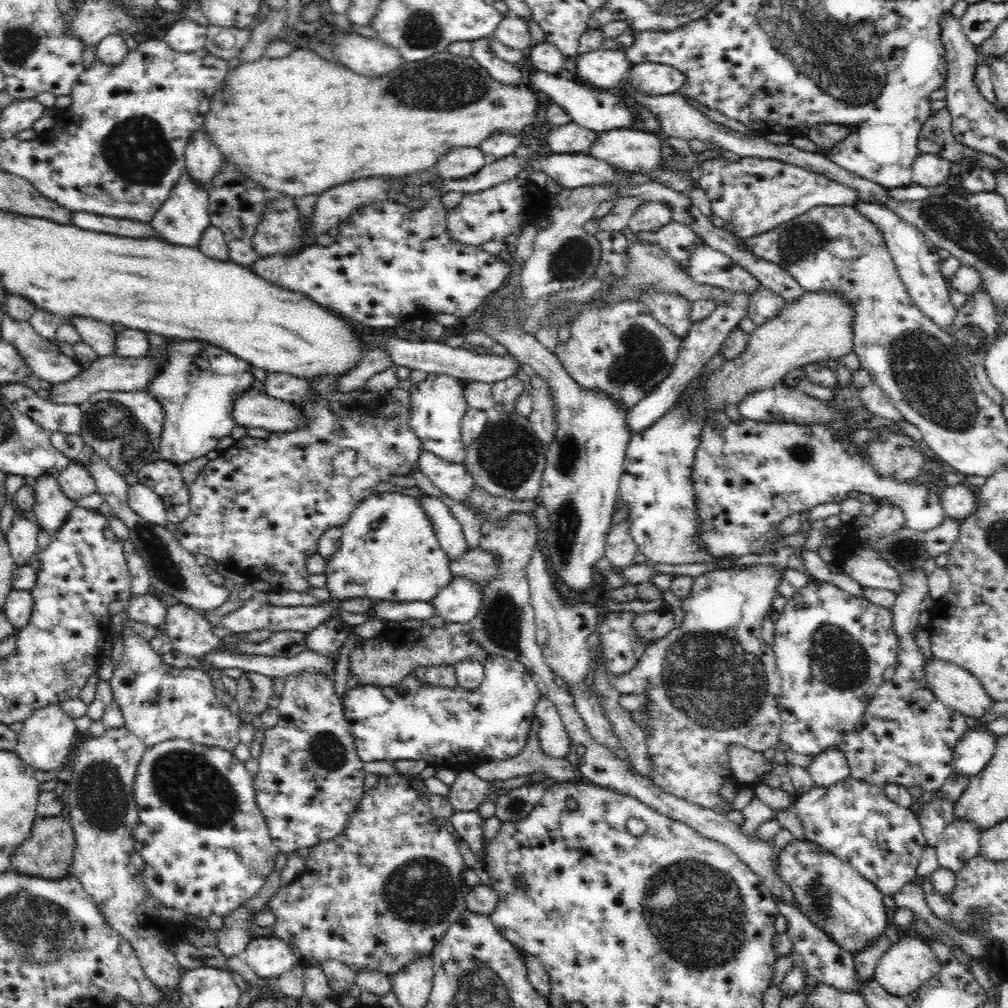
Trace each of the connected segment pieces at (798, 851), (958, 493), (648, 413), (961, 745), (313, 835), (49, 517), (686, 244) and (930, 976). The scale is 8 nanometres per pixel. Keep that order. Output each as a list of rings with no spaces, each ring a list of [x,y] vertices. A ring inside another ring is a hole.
[[[794,839],[792,844],[781,849],[778,860],[779,879],[791,890],[800,912],[844,952],[856,955],[884,937],[888,924],[884,894],[850,864],[805,839]]]
[[[948,486],[948,488],[941,490],[939,503],[947,518],[962,522],[977,509],[977,491],[966,488],[966,486]]]
[[[731,291],[725,301],[717,305],[710,316],[692,323],[688,334],[682,339],[669,375],[658,386],[652,388],[652,391],[648,392],[642,400],[639,400],[636,406],[629,410],[626,421],[628,421],[628,427],[630,427],[632,434],[654,424],[657,418],[660,418],[673,407],[679,394],[686,390],[695,374],[702,370],[705,362],[713,354],[720,351],[722,343],[728,338],[728,334],[738,327],[740,320],[747,317],[750,298],[752,298],[754,293],[754,291]]]
[[[980,722],[975,728],[966,730],[954,745],[953,768],[960,775],[973,777],[978,774],[992,758],[996,750],[995,737],[984,723]]]
[[[300,672],[300,674],[292,674],[292,676],[287,676],[284,679],[284,687],[279,697],[280,700],[277,710],[280,720],[278,720],[276,726],[266,730],[264,734],[266,738],[264,738],[264,742],[261,744],[259,773],[253,778],[253,783],[256,789],[256,802],[268,823],[268,830],[270,836],[272,836],[272,842],[276,845],[278,850],[286,852],[287,854],[292,854],[293,850],[296,850],[296,848],[310,848],[320,841],[334,838],[337,834],[340,834],[355,804],[358,802],[360,795],[363,795],[363,792],[366,790],[366,787],[362,784],[362,780],[366,773],[364,770],[365,763],[362,762],[356,754],[353,745],[354,738],[352,737],[352,733],[350,733],[349,725],[346,721],[342,700],[338,699],[334,691],[334,679],[332,680],[332,676],[327,676],[320,672]]]
[[[51,472],[37,476],[33,489],[36,524],[50,534],[66,522],[69,512],[74,508],[74,501],[62,492],[57,476]]]
[[[673,220],[665,226],[660,228],[658,232],[642,232],[642,234],[635,234],[639,240],[644,240],[649,244],[658,244],[660,248],[664,248],[664,251],[672,256],[672,259],[678,261],[678,265],[682,269],[687,270],[687,259],[690,250],[696,246],[696,244],[703,244],[700,236],[696,236],[691,228],[687,225],[678,224]]]
[[[905,937],[890,946],[879,958],[872,979],[892,996],[904,999],[906,996],[911,996],[914,992],[917,992],[925,984],[935,982],[940,969],[940,961],[931,951],[926,941],[918,937]]]

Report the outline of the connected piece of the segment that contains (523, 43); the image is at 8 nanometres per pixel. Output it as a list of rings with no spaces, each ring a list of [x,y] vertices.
[[[513,11],[501,14],[501,21],[493,30],[496,40],[506,46],[527,51],[531,48],[529,26],[524,17],[515,15]]]

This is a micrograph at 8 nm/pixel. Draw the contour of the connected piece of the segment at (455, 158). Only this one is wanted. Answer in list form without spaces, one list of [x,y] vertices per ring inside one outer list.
[[[456,148],[440,157],[436,172],[444,181],[458,181],[475,176],[489,159],[479,148]]]

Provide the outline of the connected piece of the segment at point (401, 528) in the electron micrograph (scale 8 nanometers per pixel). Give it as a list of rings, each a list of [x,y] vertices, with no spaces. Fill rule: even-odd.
[[[374,491],[352,509],[346,522],[340,527],[339,543],[335,552],[326,558],[322,572],[326,577],[324,590],[330,595],[332,603],[356,598],[390,603],[429,602],[440,593],[440,589],[451,583],[451,562],[439,547],[432,525],[416,498],[396,491]]]

